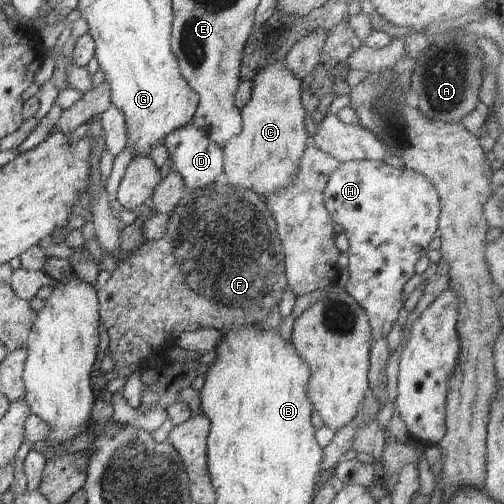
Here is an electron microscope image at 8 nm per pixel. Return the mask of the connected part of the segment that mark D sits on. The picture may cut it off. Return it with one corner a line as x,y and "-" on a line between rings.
193,124
168,134
162,144
168,149
171,172
180,174
188,190
200,190
222,180
225,172
223,148
212,142
202,130

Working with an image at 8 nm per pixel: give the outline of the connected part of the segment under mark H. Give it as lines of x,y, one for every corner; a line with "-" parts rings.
362,160
342,163
330,176
324,192
324,206
333,223
342,227
350,243
348,274
350,279
344,291
358,302
366,314
372,339
384,338
399,320
404,284
415,274
416,263
429,252
429,244
439,229
440,200
434,186
422,174
395,168
385,161

